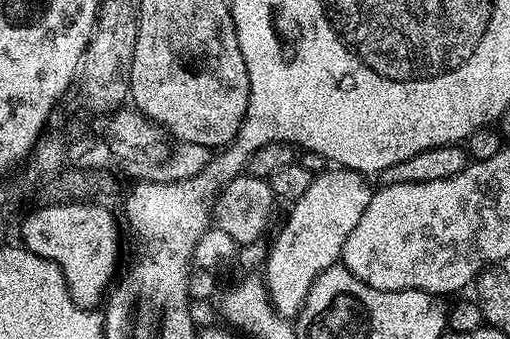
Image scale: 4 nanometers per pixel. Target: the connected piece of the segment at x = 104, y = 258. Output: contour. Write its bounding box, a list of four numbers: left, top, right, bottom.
[22,202,121,308]

